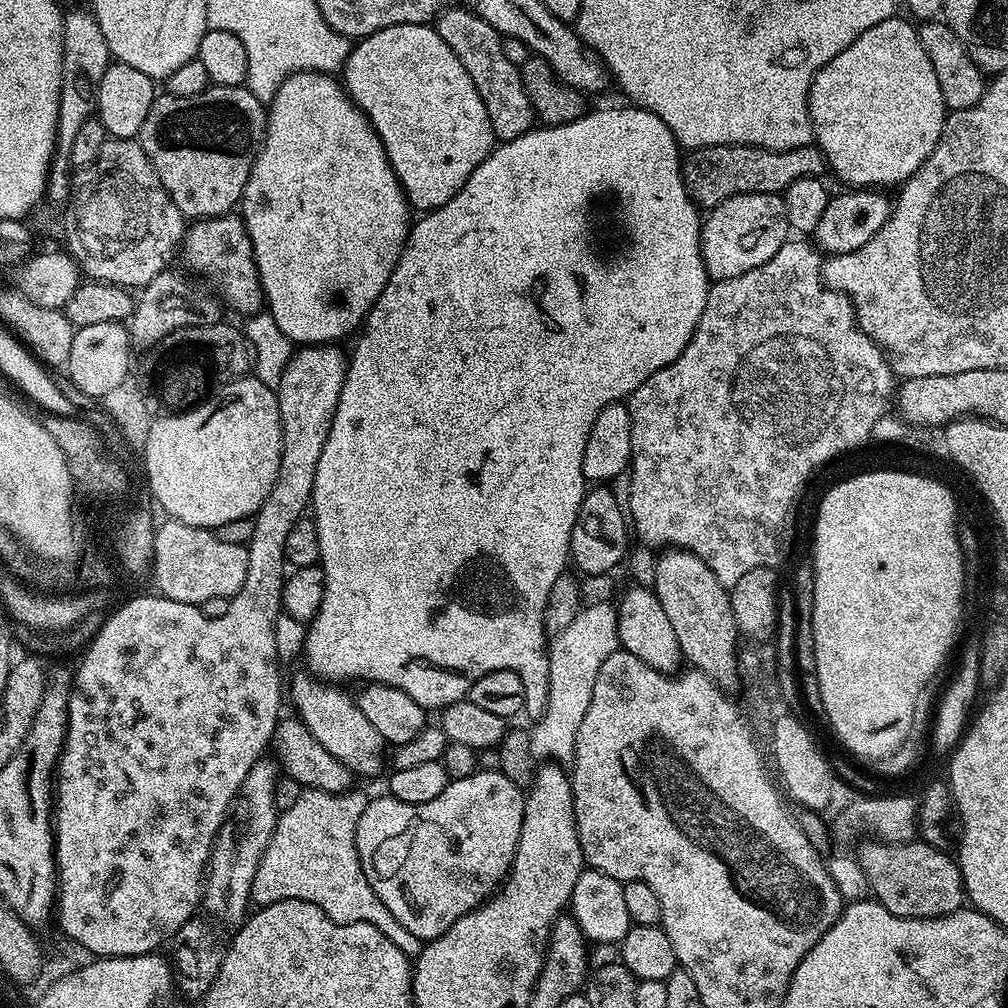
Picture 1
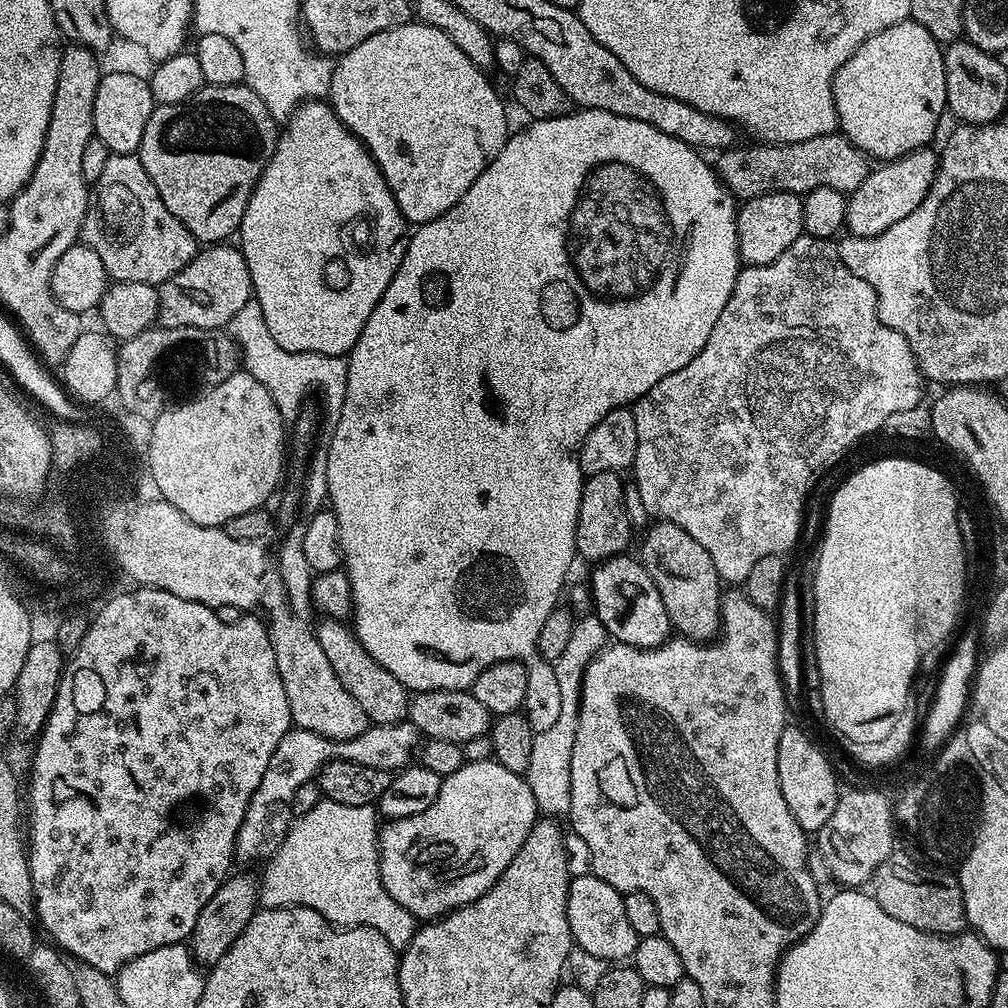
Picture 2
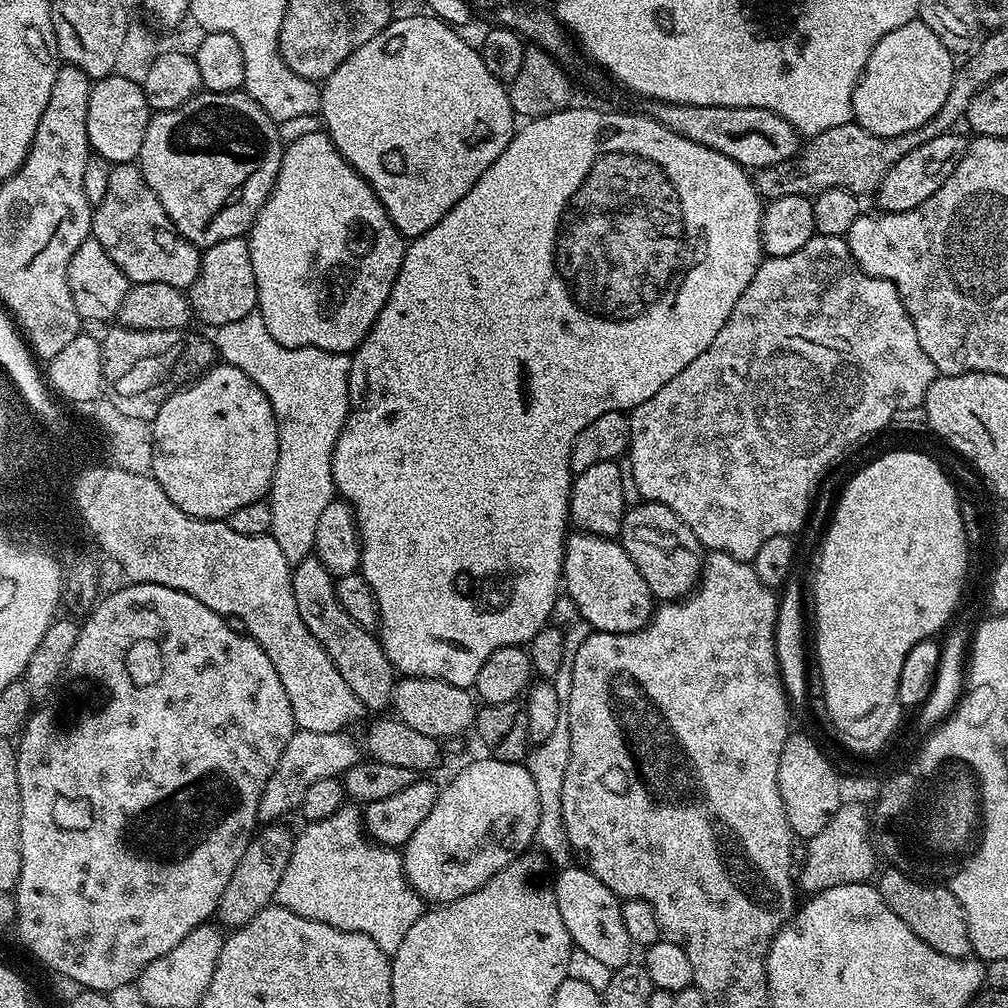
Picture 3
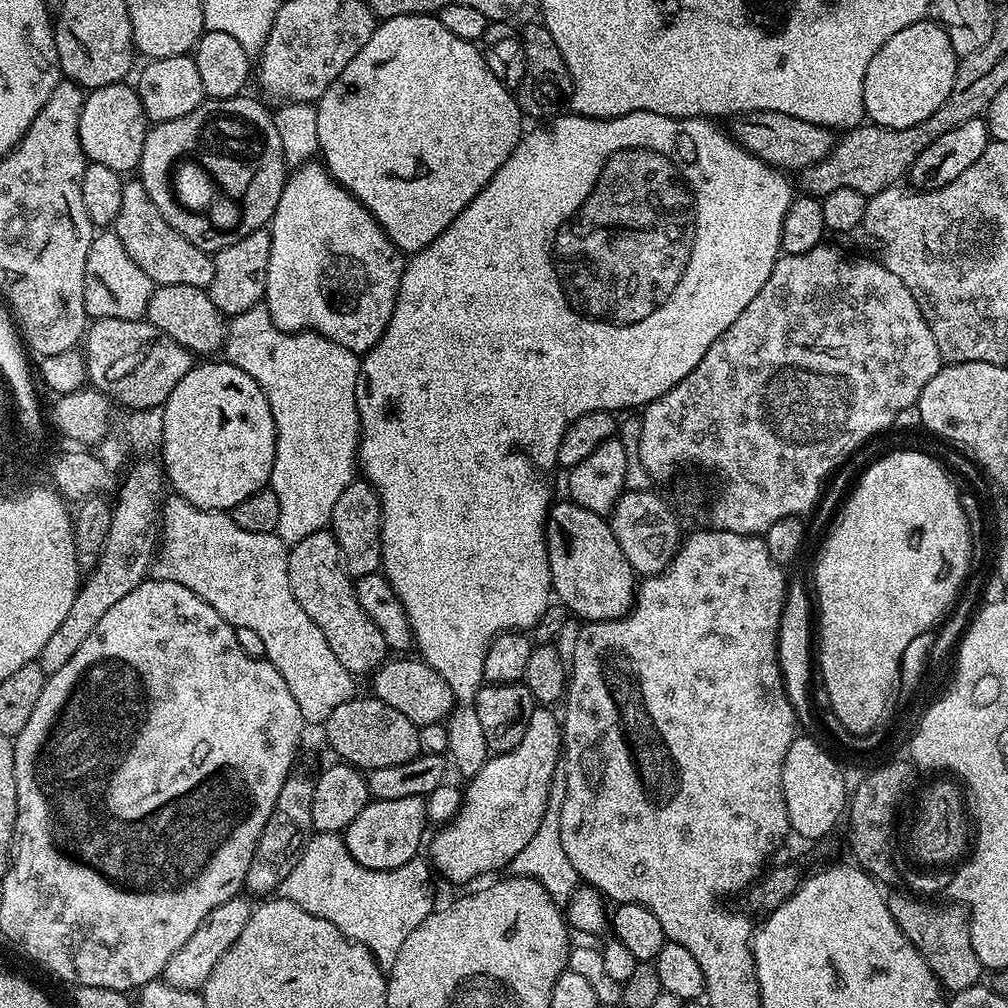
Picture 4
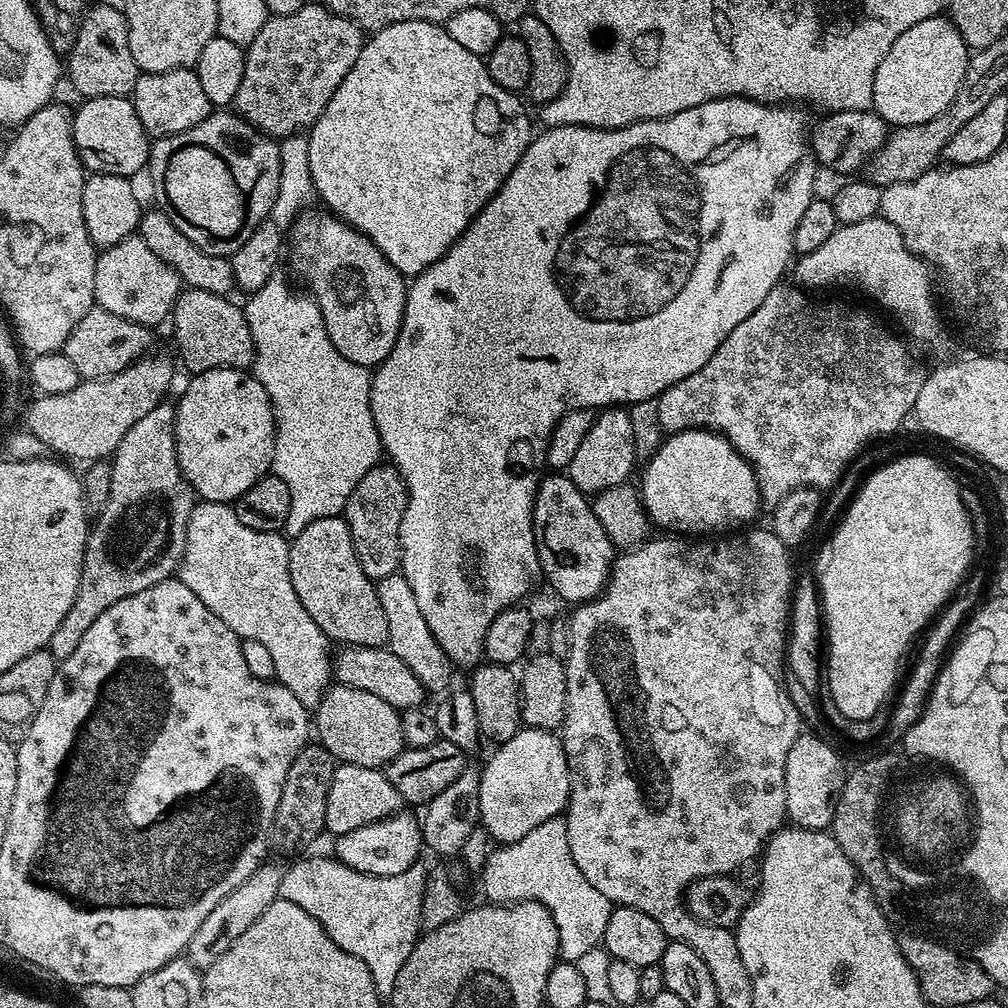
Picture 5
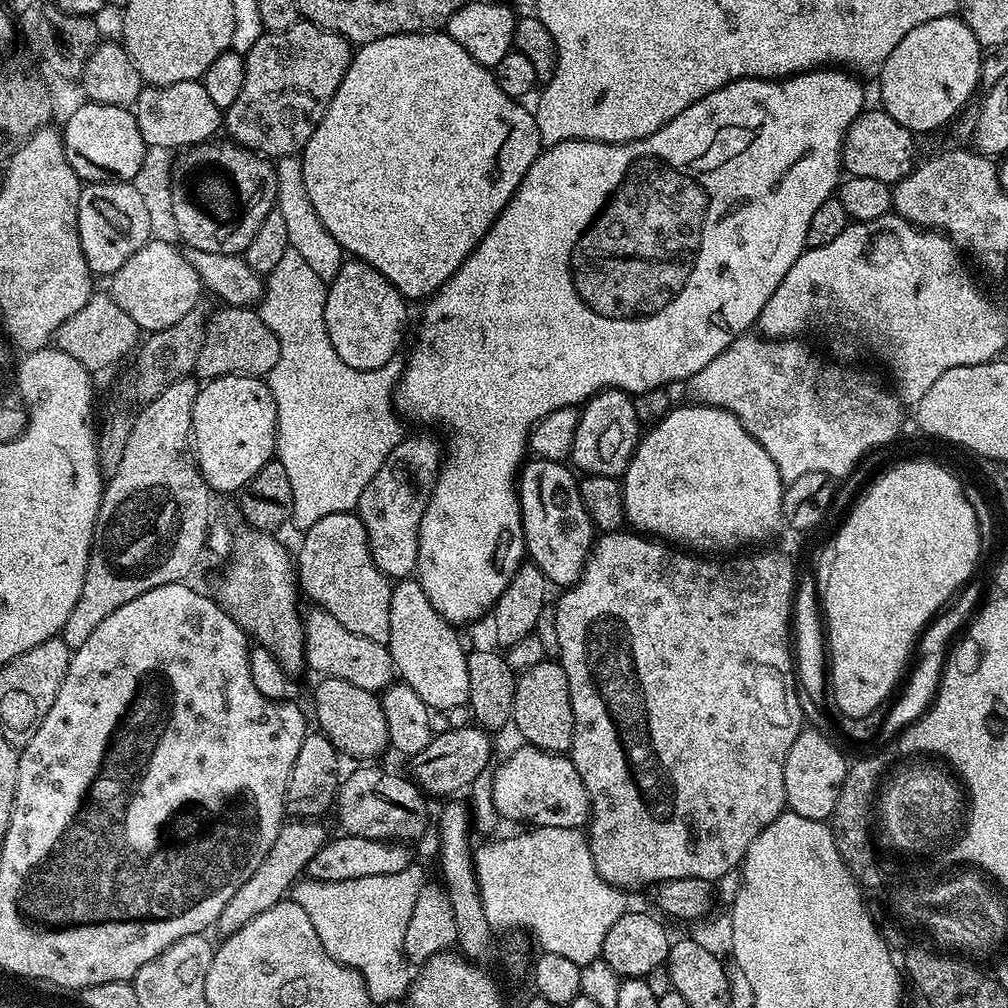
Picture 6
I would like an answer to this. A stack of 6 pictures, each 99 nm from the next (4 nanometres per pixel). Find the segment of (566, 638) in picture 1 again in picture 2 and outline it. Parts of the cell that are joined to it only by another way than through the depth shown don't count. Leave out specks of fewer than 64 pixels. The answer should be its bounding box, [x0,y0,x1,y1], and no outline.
[523,614,609,818]

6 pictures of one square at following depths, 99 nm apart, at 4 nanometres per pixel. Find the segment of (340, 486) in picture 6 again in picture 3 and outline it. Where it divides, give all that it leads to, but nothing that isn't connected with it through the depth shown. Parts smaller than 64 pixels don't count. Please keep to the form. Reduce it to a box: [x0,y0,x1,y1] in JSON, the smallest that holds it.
[214,311,352,566]

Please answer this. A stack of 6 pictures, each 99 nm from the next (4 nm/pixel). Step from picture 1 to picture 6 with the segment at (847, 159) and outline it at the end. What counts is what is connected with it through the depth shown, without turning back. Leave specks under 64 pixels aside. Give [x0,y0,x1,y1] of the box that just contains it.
[878,15,982,134]

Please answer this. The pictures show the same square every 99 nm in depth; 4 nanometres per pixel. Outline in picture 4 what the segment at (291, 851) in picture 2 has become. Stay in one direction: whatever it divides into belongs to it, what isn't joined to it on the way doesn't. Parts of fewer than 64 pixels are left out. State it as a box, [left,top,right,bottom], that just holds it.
[278,832,437,970]

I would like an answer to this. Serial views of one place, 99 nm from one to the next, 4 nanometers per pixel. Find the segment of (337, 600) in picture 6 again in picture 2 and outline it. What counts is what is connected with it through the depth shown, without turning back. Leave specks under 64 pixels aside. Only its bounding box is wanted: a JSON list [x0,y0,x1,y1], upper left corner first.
[315,618,410,725]

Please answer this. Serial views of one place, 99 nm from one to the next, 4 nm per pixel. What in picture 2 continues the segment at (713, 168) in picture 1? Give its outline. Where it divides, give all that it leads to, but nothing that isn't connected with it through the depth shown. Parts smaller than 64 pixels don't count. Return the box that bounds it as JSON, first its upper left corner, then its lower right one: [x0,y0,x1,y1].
[714,131,870,201]

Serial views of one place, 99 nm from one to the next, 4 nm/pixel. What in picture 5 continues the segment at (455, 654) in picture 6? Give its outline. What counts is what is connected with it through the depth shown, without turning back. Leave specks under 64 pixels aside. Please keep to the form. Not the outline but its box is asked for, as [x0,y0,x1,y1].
[375,572,454,693]

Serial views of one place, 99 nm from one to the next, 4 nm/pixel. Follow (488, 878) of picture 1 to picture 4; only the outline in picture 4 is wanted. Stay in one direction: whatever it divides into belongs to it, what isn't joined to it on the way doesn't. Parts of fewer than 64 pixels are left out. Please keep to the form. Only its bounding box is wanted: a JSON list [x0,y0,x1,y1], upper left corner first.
[431,718,562,884]

